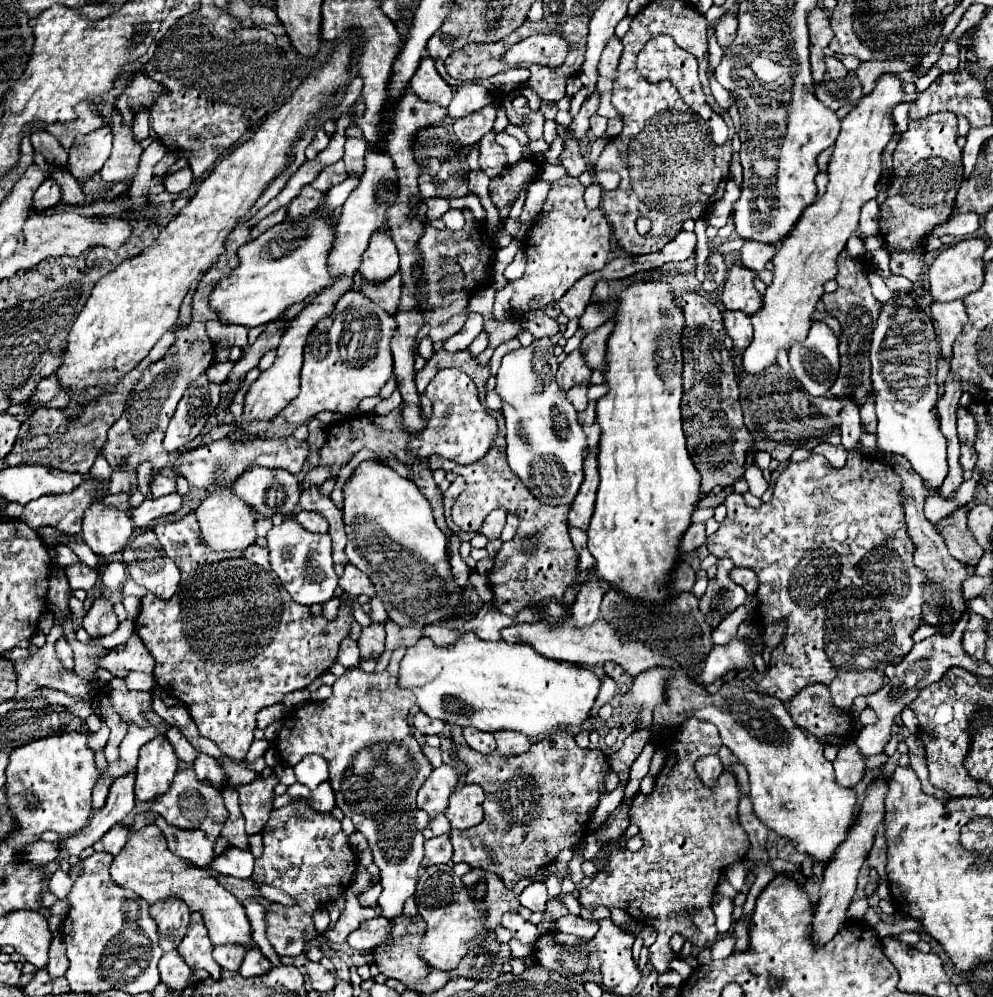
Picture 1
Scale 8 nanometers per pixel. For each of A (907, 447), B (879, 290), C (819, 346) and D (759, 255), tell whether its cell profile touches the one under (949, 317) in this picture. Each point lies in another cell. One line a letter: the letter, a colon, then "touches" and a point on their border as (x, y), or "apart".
A: touches (935, 333)
B: apart
C: apart
D: apart

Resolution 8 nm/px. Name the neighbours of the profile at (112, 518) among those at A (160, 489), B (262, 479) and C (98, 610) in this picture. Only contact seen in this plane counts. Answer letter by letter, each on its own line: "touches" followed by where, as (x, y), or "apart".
A: apart
B: apart
C: apart

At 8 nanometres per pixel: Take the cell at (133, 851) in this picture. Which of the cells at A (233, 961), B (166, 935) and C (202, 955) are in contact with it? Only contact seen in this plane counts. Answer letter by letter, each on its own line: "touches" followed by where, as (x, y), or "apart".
A: touches (231, 944)
B: touches (174, 896)
C: touches (204, 926)

